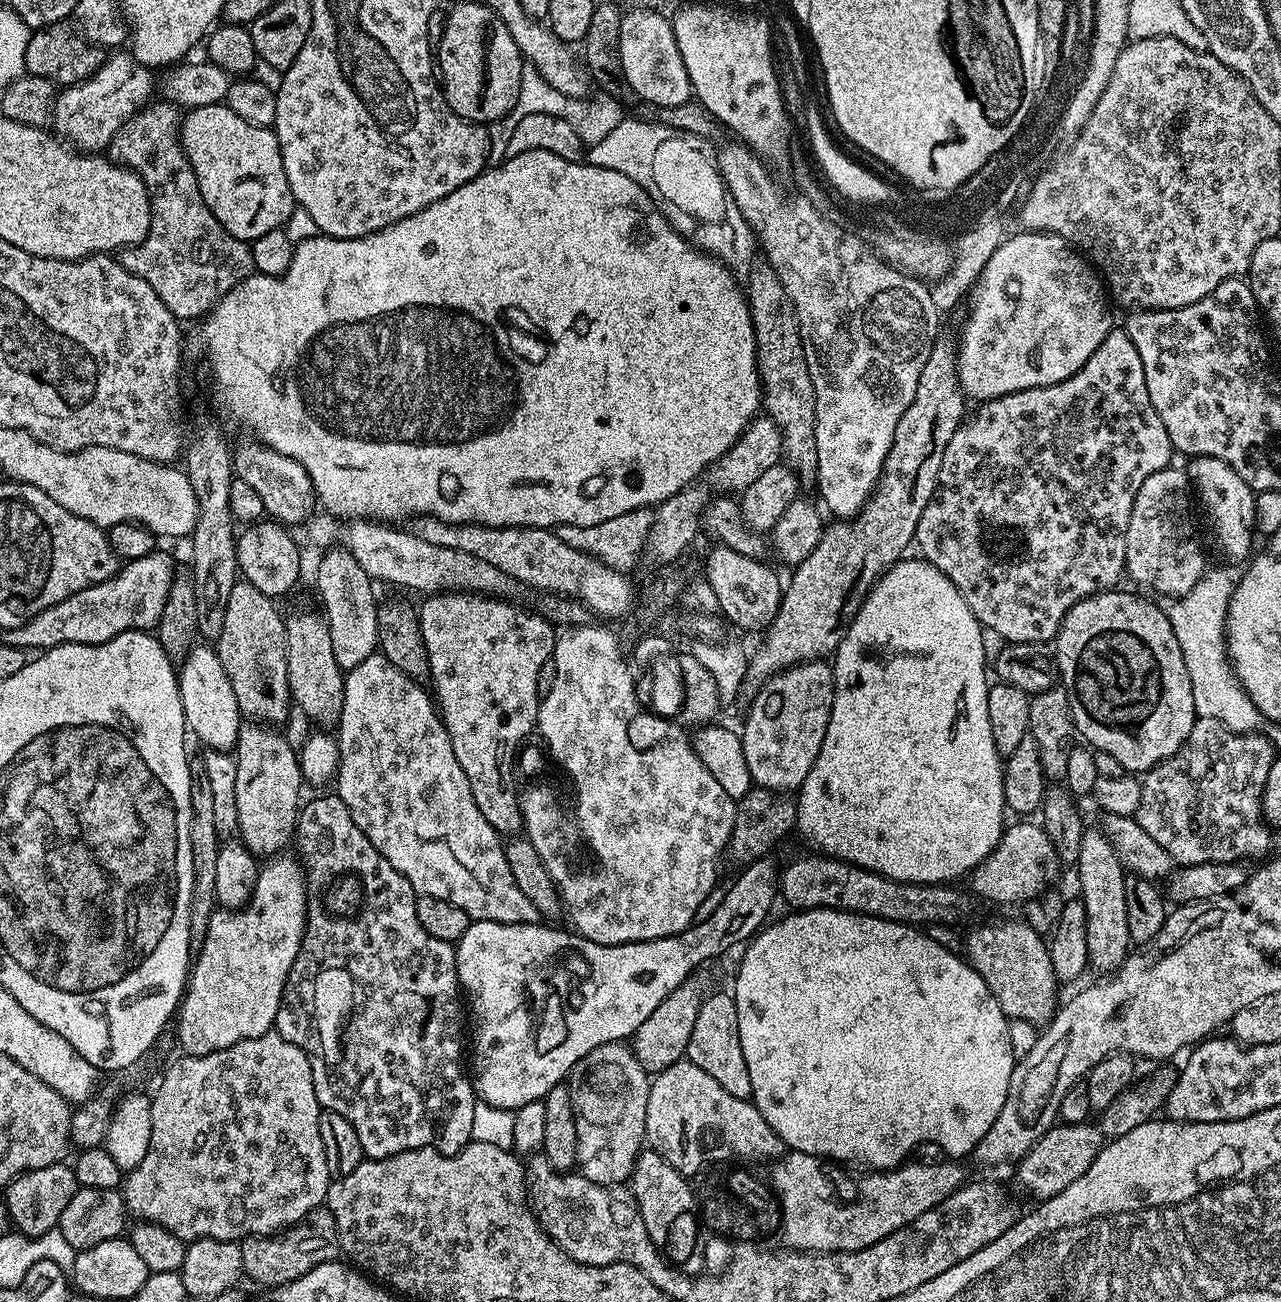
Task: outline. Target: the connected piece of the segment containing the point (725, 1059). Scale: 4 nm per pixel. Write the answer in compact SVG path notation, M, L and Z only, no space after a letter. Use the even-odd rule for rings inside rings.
M713 991L705 996L694 1021L694 1031L690 1034L687 1059L694 1066L702 1066L722 1090L734 1094L734 1098L752 1099L750 1070L746 1070L746 1058L742 1055L742 1038L738 1038L738 1006L735 995Z

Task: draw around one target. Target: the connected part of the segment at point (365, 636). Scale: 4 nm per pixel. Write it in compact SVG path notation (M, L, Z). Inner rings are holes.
M333 546L323 553L316 568L316 592L324 603L322 615L328 621L330 642L334 642L334 662L345 670L366 662L378 648L379 630L376 610L378 597L372 593L374 581L358 566L343 546Z

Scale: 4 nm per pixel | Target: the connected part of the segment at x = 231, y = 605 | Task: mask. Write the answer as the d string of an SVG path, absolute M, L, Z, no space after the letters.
M237 582L230 590L222 634L214 641L214 647L230 686L234 686L241 717L280 726L288 716L288 704L290 708L293 698L286 674L286 620L272 604L273 597L262 594L262 590L247 582Z

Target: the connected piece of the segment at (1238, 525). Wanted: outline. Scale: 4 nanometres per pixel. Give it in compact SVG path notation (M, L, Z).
M1193 456L1187 461L1186 471L1195 499L1204 507L1208 520L1212 523L1212 532L1216 535L1216 544L1232 560L1249 559L1254 537L1254 502L1256 493L1222 458Z

